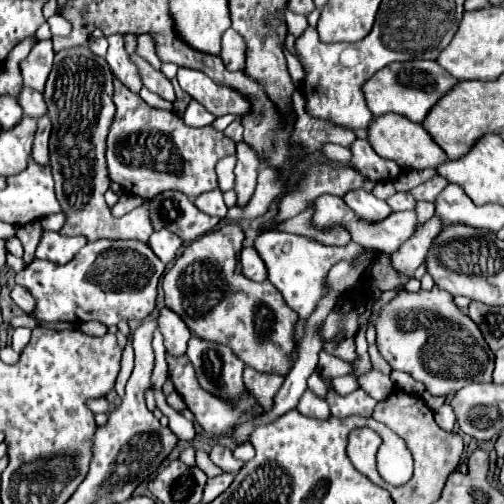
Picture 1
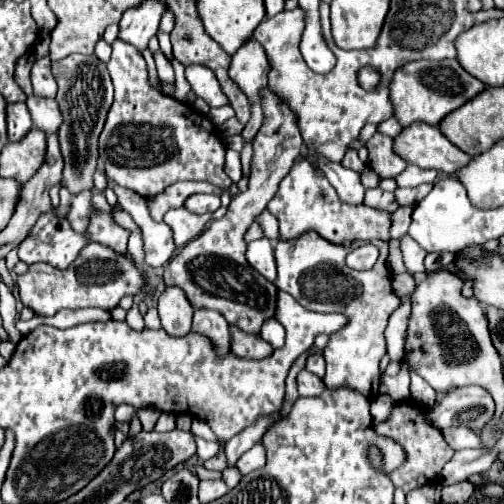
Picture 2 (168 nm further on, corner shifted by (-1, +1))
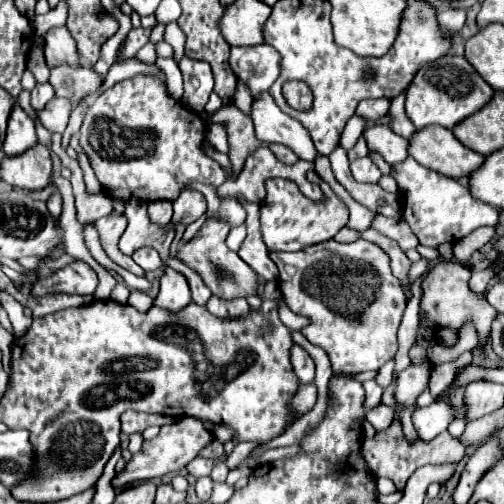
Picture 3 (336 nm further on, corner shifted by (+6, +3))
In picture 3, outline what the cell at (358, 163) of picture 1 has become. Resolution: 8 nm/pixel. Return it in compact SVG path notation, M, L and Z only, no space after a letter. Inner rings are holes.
M370 125L364 131L364 139L368 143L368 149L382 155L384 161L390 165L402 163L408 157L406 153L408 141L396 135L388 125Z

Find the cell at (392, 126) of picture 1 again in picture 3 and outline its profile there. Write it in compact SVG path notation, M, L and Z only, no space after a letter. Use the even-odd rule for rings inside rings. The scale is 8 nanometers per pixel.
M428 125L416 131L410 137L408 155L420 165L452 179L466 177L472 169L480 167L480 161L484 161L480 153L464 147L450 129L440 125Z

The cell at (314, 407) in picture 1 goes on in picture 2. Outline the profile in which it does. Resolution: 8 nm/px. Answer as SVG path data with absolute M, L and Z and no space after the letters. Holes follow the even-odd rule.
M303 369L299 375L297 375L297 385L299 385L299 393L301 397L317 397L321 395L321 391L325 389L325 383L321 377L313 375L311 371Z

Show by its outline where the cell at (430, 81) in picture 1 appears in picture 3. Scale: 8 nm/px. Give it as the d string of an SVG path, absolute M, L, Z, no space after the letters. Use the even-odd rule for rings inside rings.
M444 55L432 63L420 67L416 77L406 89L406 115L416 129L426 125L442 125L452 129L464 117L476 113L490 97L494 89L474 71L474 67L458 55Z

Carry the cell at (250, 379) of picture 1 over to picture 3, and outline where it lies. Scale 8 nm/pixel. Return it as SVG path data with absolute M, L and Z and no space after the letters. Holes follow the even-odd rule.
M210 297L206 309L220 317L220 319L240 319L250 315L250 305L246 299L236 299L236 301L224 301L218 297Z

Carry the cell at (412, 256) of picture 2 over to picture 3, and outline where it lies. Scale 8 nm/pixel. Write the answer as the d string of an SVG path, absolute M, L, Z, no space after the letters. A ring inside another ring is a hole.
M378 215L376 221L372 223L382 235L394 239L402 251L408 251L408 249L416 249L418 247L418 241L416 237L412 235L412 231L408 229L408 223L404 219L386 219L384 215Z

